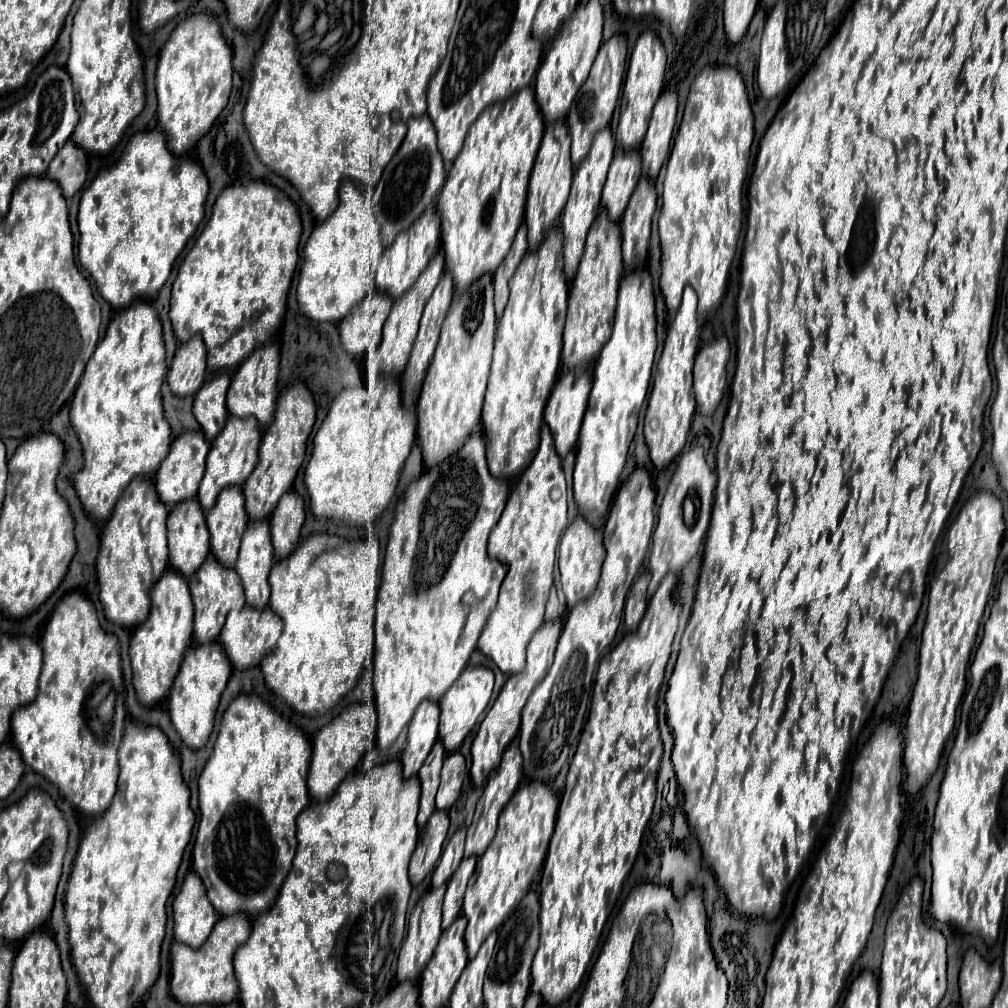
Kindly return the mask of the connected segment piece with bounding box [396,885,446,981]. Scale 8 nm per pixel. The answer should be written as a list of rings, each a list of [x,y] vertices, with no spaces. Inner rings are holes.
[[[446,885],[428,891],[422,897],[422,913],[418,917],[416,931],[406,933],[404,945],[398,955],[396,979],[398,981],[418,981],[422,969],[430,961],[436,943],[442,933],[442,899],[444,899]]]

